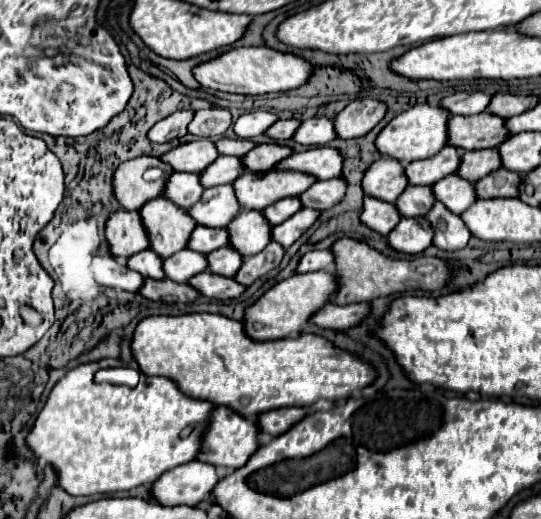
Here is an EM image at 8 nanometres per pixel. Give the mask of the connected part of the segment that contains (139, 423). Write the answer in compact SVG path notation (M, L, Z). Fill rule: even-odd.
M104 358L98 362L88 362L72 368L50 392L42 412L36 418L36 426L28 434L28 446L44 456L60 476L60 484L72 496L88 496L102 492L130 490L140 484L156 482L164 472L188 464L200 452L200 436L208 426L208 416L216 404L186 396L174 380L162 376L140 374L136 388L96 384L94 374L100 368L112 368L124 364L114 358Z

